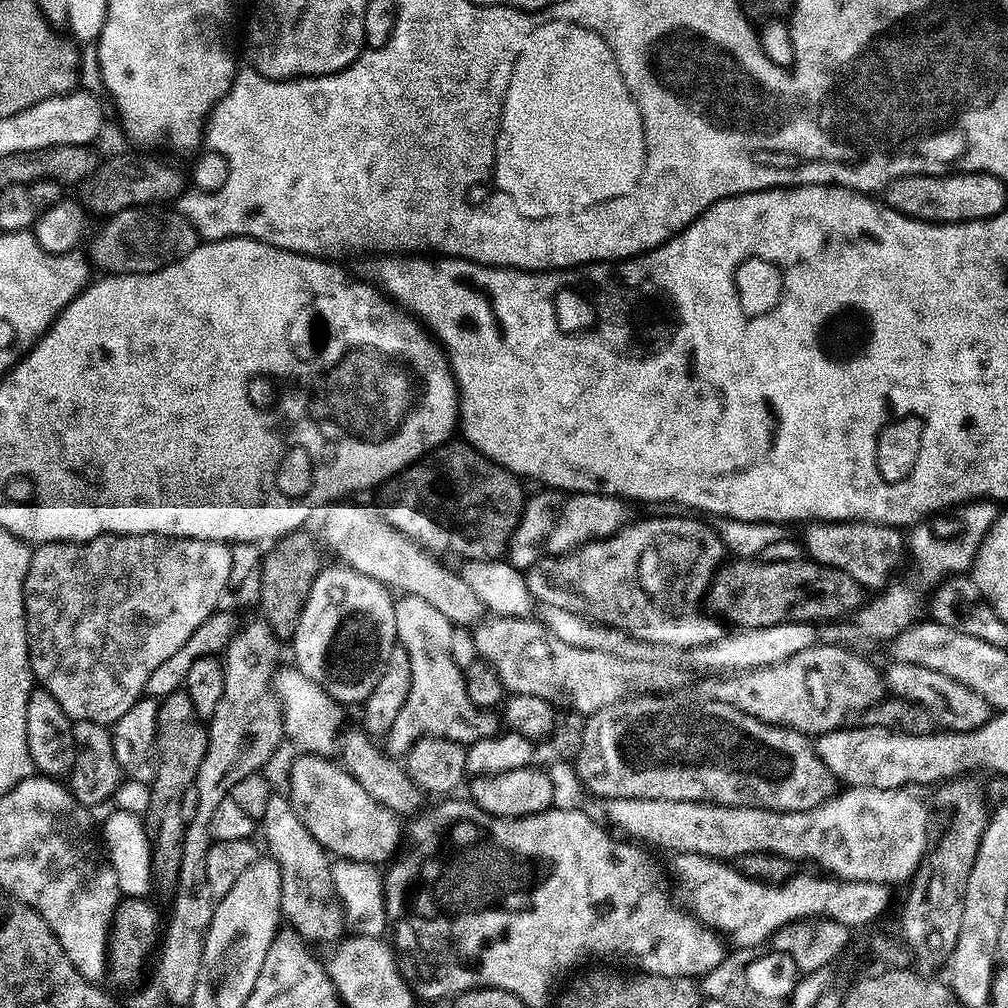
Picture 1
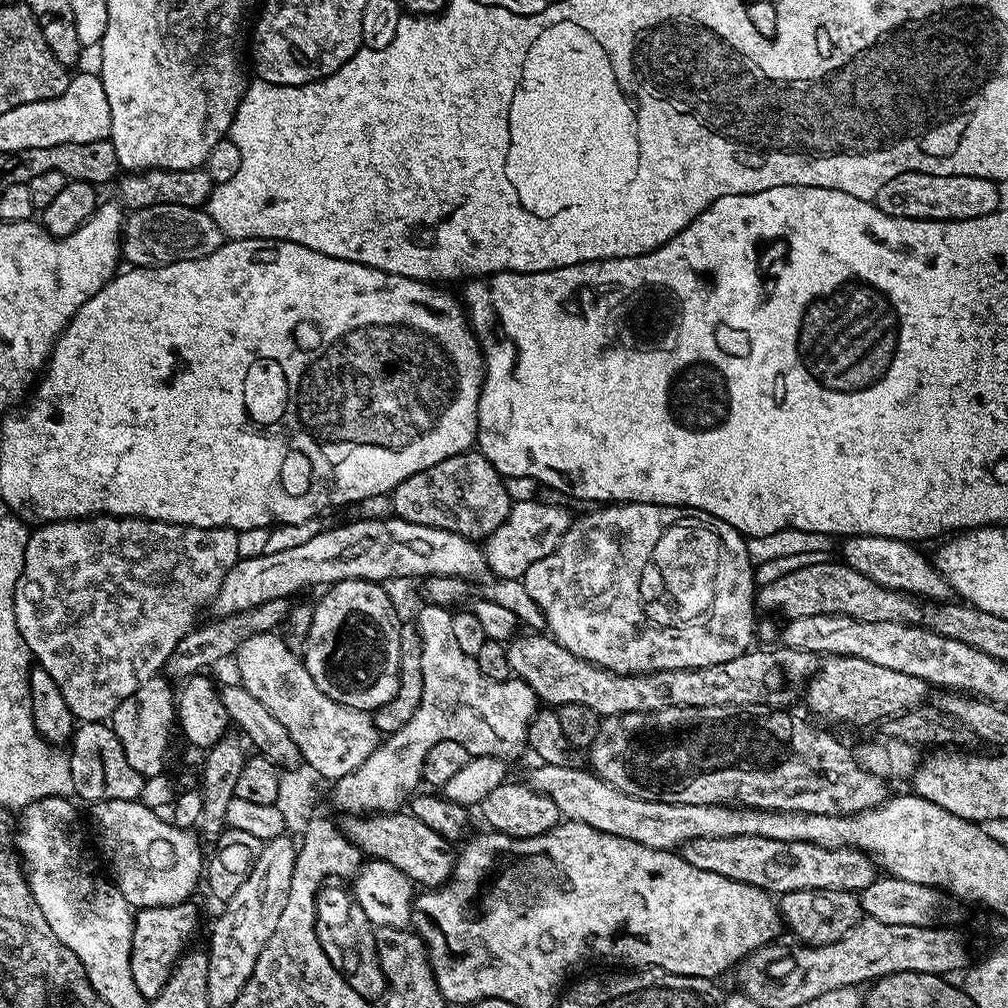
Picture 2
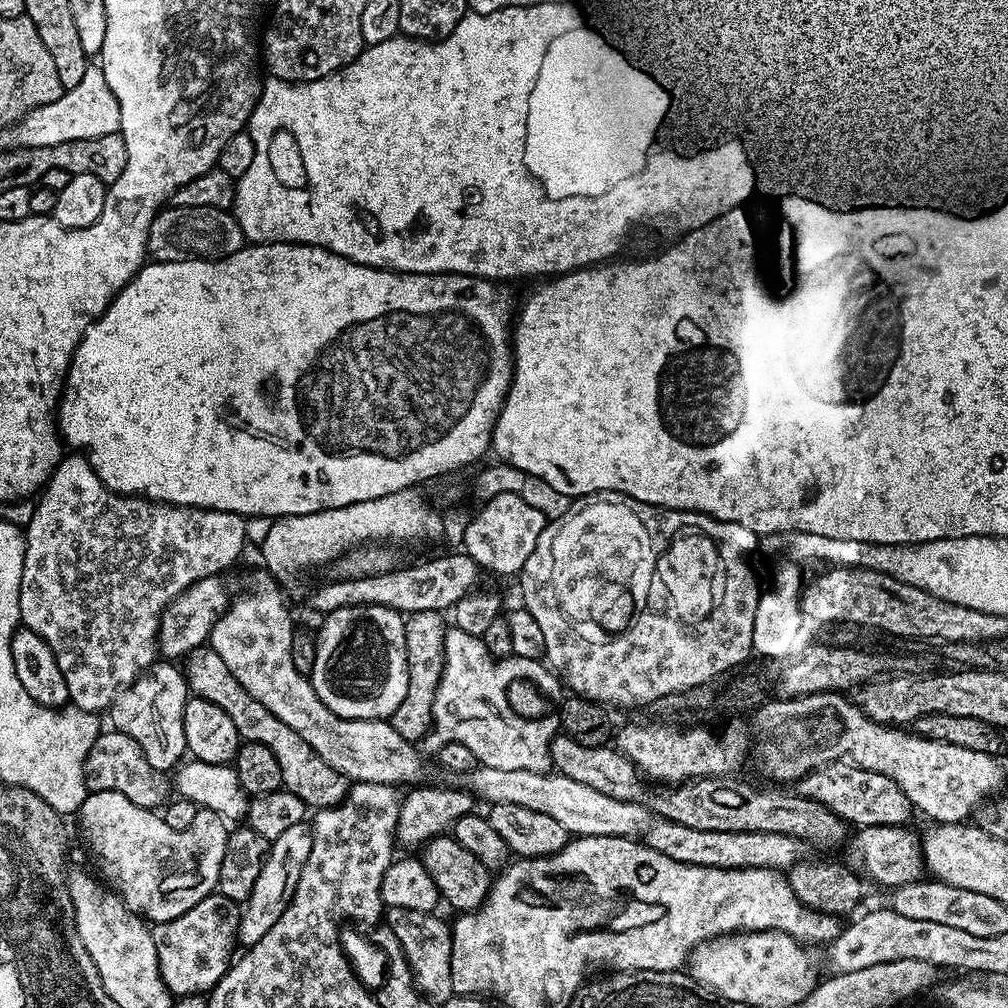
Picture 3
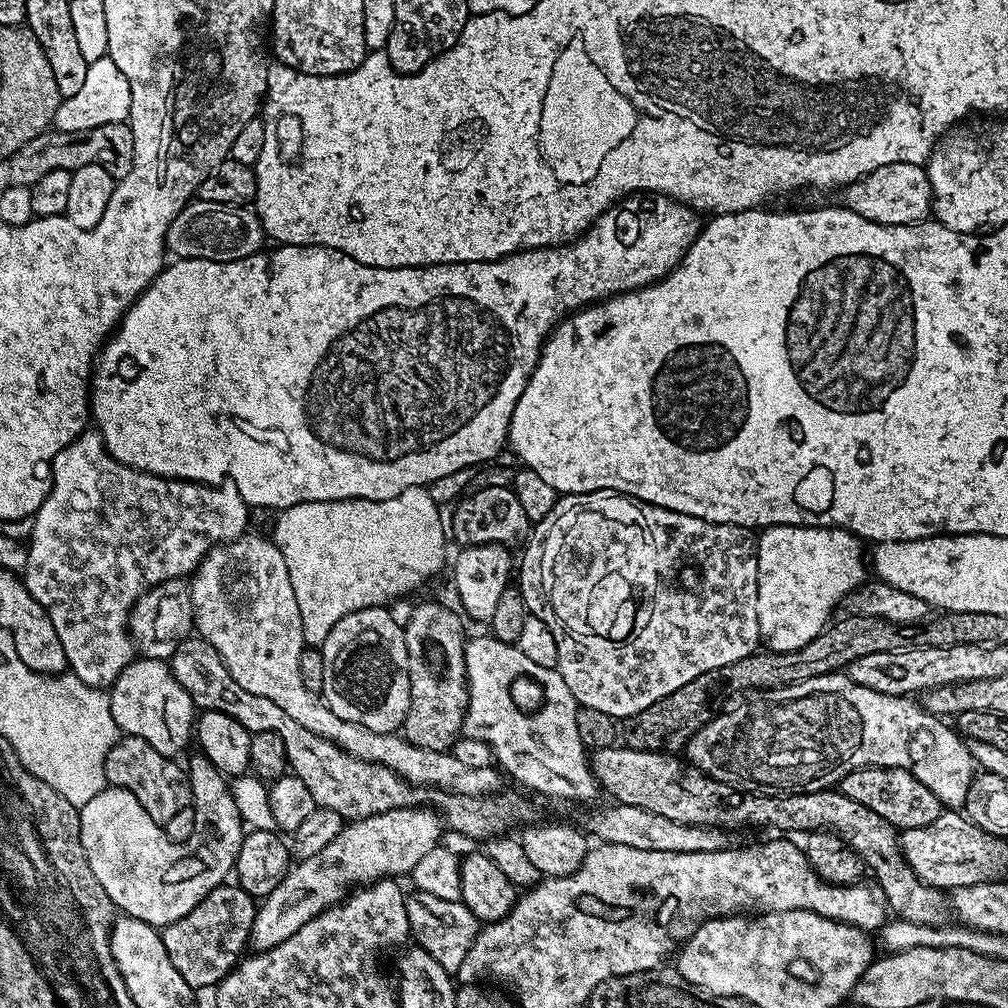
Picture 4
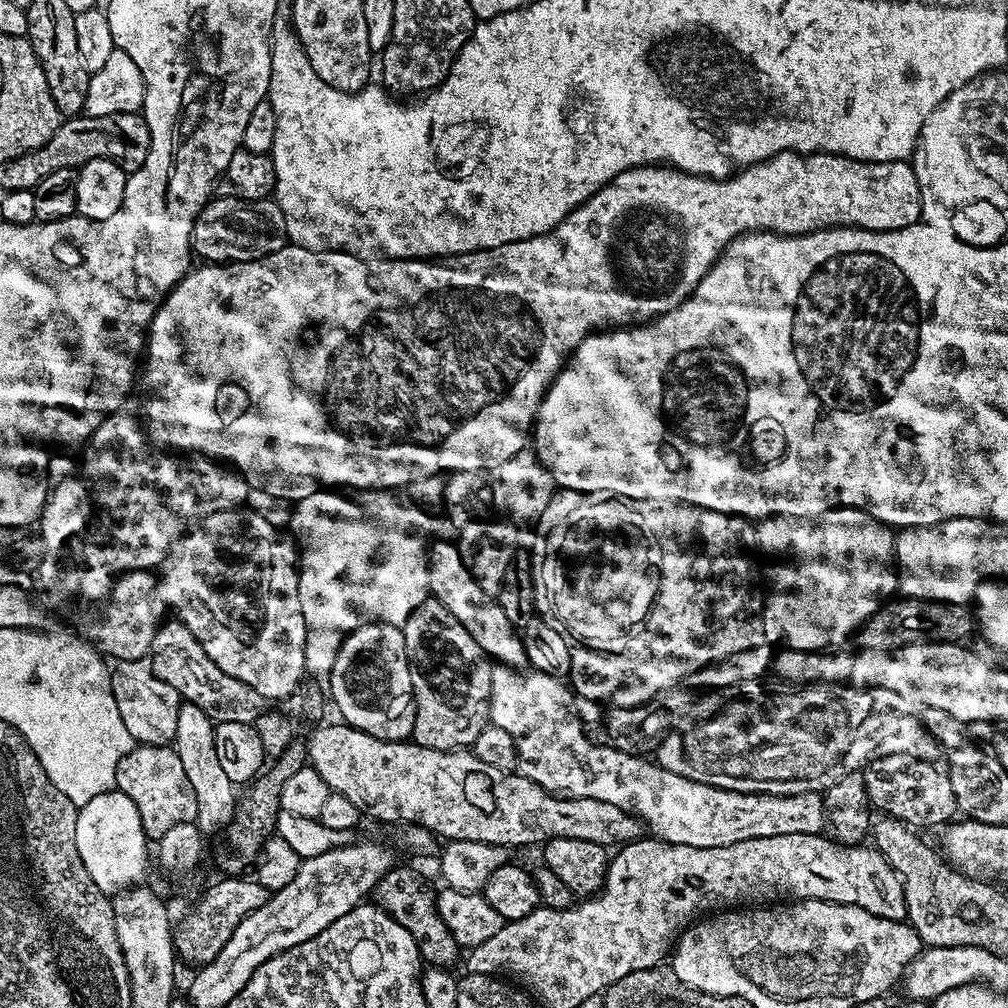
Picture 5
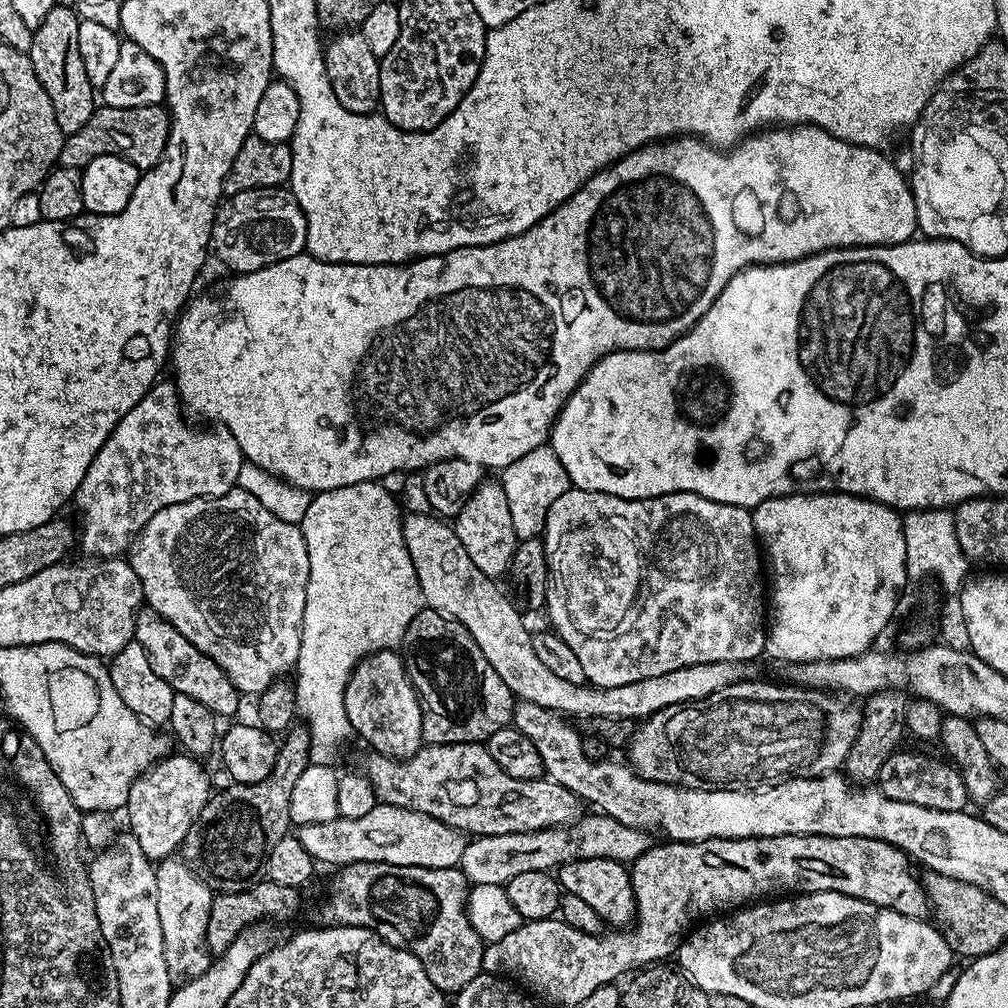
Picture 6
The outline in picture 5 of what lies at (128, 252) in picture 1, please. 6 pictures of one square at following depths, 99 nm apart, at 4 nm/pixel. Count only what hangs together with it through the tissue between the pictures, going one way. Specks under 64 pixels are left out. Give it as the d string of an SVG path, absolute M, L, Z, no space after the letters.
M222 196L209 200L196 216L192 231L192 250L201 261L214 264L237 264L266 258L289 243L286 218L275 199L236 200Z

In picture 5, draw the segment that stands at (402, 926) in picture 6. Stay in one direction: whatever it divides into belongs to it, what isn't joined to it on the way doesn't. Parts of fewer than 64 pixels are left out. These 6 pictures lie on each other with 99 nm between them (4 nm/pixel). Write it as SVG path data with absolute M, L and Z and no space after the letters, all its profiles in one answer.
M392 867L376 884L374 900L388 915L396 919L402 926L406 926L406 930L410 930L421 957L429 965L452 966L456 960L458 946L438 914L433 889L430 890L424 885L423 878L414 869Z

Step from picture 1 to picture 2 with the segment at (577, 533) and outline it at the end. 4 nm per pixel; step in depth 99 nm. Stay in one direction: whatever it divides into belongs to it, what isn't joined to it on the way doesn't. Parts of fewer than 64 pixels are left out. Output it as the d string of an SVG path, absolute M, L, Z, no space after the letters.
M517 499L512 505L510 514L494 534L483 541L484 557L488 563L488 572L501 580L519 580L534 562L545 560L560 544L574 519L564 508L556 504L543 504L540 500Z

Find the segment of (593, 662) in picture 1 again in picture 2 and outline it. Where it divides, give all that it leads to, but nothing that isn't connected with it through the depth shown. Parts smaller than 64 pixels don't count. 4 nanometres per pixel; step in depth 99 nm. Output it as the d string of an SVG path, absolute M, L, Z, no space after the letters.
M526 632L507 645L507 661L513 675L527 682L537 699L548 706L584 704L605 716L631 712L653 712L671 706L746 705L784 710L793 707L798 688L803 689L820 666L817 653L794 650L783 644L772 650L751 649L730 662L686 670L647 672L622 676L606 671L588 660L578 659L549 635Z

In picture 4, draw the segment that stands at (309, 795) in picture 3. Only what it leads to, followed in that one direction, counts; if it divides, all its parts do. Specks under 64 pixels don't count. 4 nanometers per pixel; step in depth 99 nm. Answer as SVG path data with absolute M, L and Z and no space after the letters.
M199 638L182 641L174 650L170 667L177 682L191 694L193 705L197 709L220 711L229 715L251 734L260 731L278 734L285 743L291 775L301 779L303 785L310 790L317 808L334 810L345 821L351 822L395 808L420 806L427 801L424 800L430 795L427 787L409 784L398 773L381 764L371 764L354 758L334 742L294 722L294 718L290 718L290 714L286 714L286 710L281 710L276 703L270 702L270 698L262 698L258 694L250 694L250 690L242 690L242 686L234 682L230 670L226 670L218 650L214 650L210 642Z

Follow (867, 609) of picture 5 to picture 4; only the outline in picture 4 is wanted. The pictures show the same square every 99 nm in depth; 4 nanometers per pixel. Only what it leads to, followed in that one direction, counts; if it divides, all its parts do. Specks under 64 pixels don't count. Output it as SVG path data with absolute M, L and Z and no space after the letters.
M775 524L772 528L765 528L759 533L756 540L756 553L758 554L758 630L760 631L760 639L771 651L789 652L790 650L798 650L802 646L806 646L810 642L814 642L814 638L818 638L825 628L833 623L834 617L837 615L836 607L843 605L845 601L851 597L852 593L865 583L864 568L866 572L866 548L859 536L853 532L847 532L844 528L799 528L798 526L786 526L785 524Z

